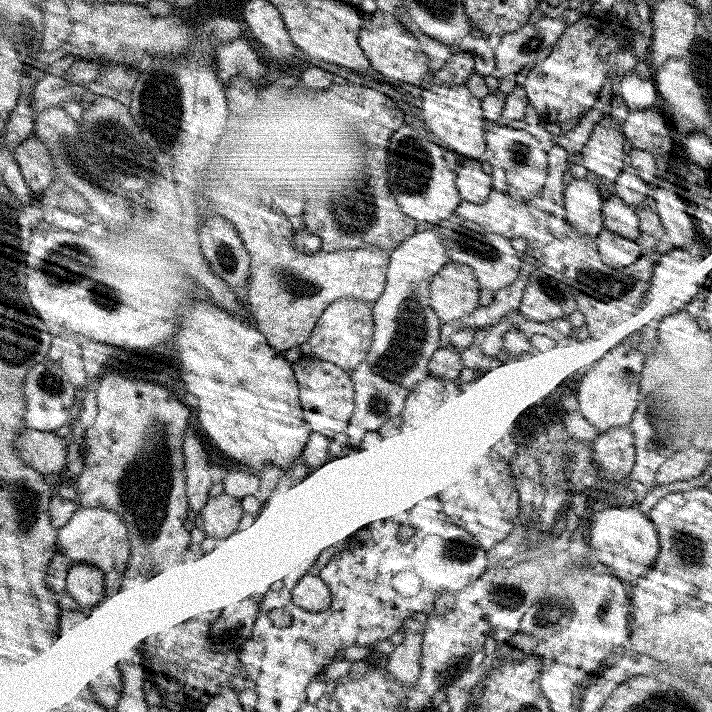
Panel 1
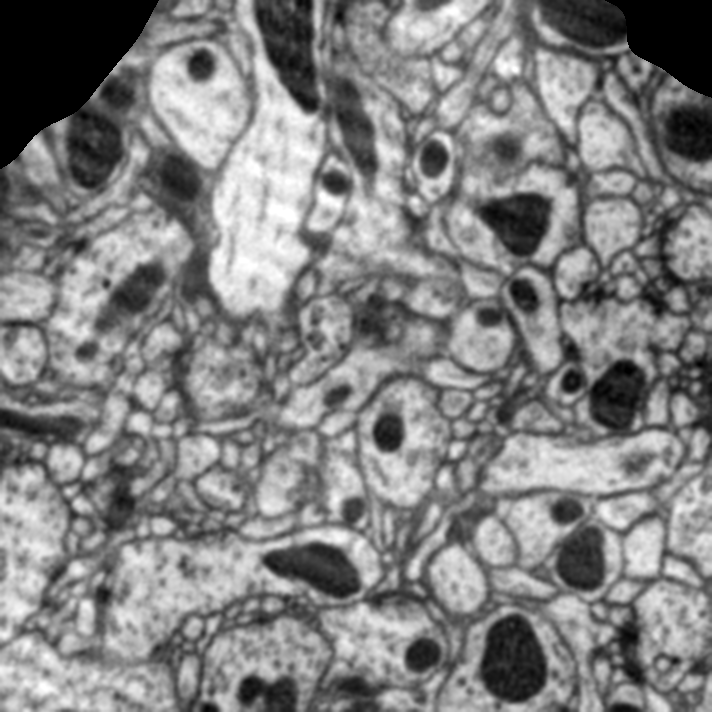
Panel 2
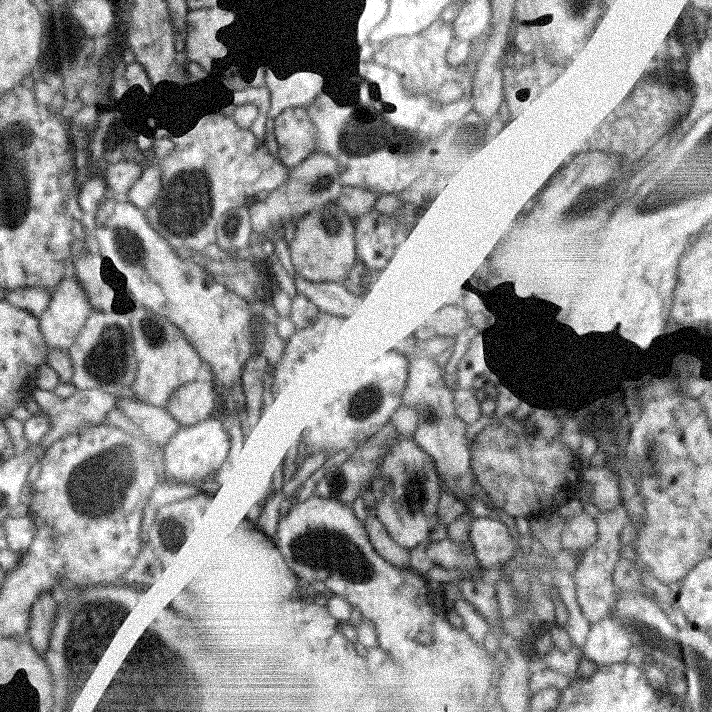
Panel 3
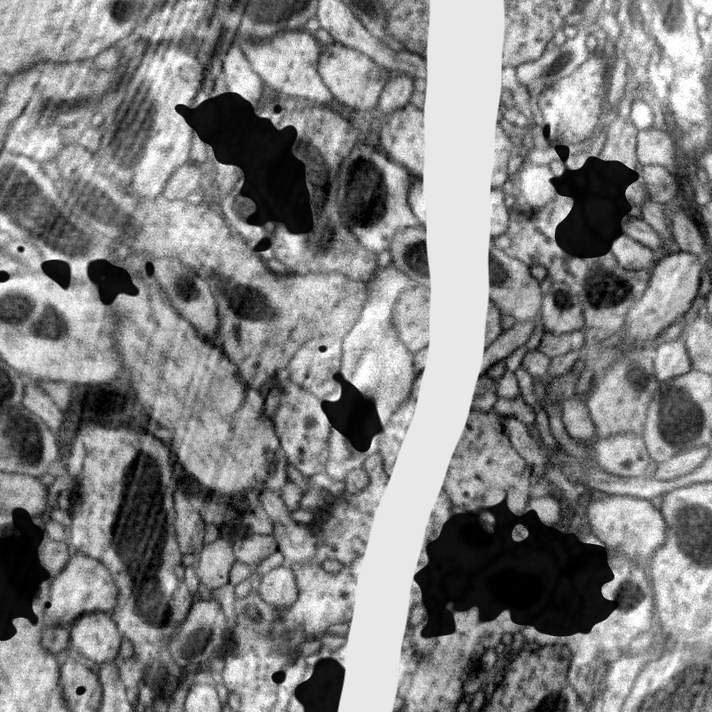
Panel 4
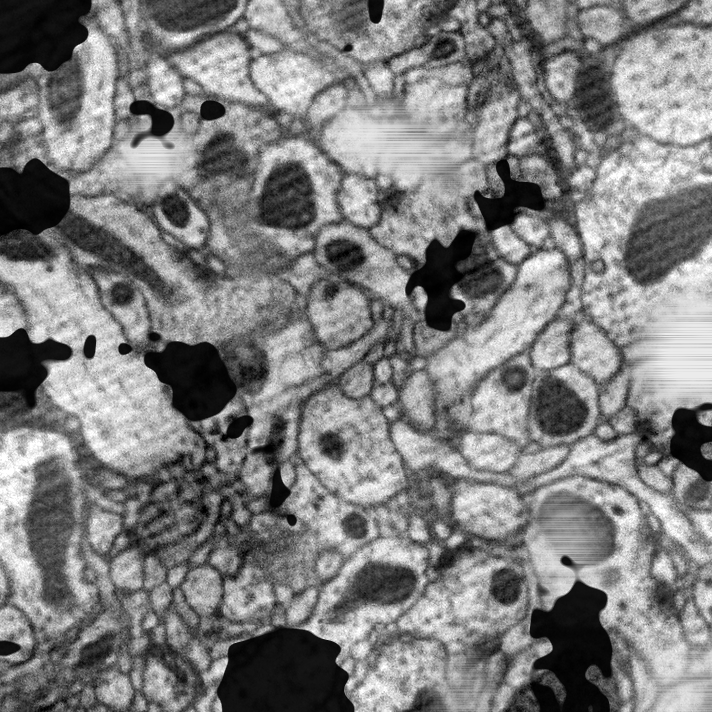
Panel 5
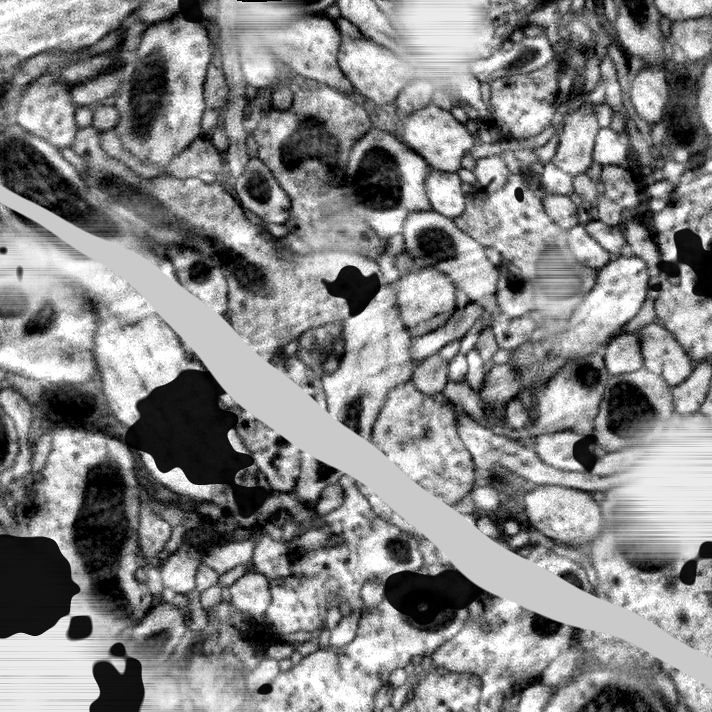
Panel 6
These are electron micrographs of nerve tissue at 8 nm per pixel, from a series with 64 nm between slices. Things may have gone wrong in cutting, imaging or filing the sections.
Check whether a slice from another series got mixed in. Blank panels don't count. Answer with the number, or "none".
none

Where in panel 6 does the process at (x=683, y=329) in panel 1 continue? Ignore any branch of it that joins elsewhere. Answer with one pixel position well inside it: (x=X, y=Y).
(x=662, y=352)

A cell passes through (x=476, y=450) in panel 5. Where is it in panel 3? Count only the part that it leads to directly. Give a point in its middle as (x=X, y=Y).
(x=192, y=403)

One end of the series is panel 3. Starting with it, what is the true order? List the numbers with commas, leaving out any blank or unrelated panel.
3, 2, 5, 6, 4, 1

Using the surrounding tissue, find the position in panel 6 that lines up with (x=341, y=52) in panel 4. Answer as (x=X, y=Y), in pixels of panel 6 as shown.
(x=361, y=42)

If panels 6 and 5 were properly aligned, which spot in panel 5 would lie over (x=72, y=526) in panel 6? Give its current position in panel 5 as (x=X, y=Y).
(x=23, y=522)

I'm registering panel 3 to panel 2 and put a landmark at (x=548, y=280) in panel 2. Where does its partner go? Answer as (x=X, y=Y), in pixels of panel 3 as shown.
(x=307, y=160)

